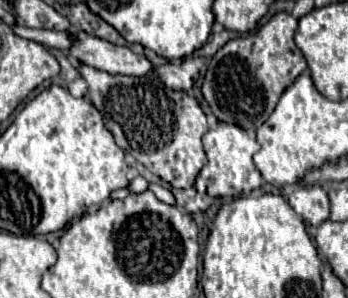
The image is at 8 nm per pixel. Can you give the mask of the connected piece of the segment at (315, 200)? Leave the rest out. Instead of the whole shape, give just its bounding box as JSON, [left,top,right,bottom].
[288,186,330,226]

